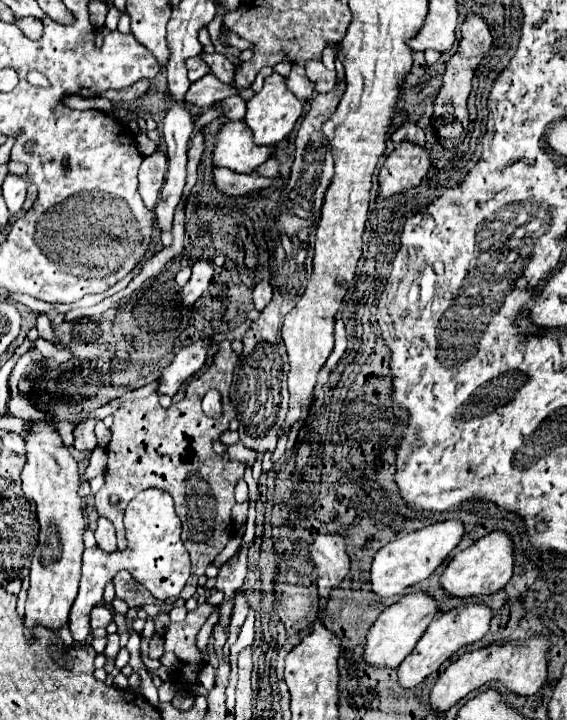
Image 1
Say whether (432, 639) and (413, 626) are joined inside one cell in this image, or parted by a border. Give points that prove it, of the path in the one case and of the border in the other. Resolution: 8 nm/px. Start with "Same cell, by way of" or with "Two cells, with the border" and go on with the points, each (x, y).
Two cells, with the border (396, 669), (407, 656), (411, 655), (419, 638), (423, 636), (429, 624), (440, 613)

